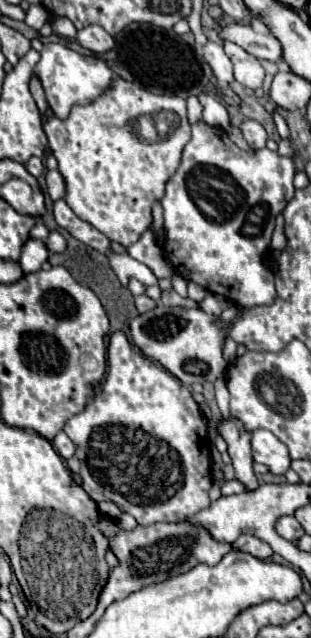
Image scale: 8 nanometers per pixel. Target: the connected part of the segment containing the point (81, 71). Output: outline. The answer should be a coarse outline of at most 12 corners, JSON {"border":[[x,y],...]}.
{"border":[[44,44],[34,74],[66,118],[114,78],[102,58]]}

